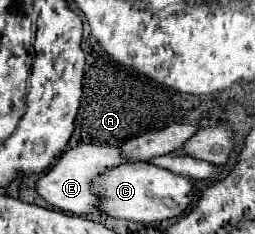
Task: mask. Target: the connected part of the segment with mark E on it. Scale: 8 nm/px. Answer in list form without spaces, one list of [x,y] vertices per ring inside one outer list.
[[[77,145],[73,149],[67,149],[63,157],[51,169],[39,179],[37,191],[39,195],[51,203],[53,207],[75,213],[75,215],[97,215],[99,211],[99,197],[93,191],[95,181],[107,173],[107,169],[119,167],[123,163],[129,163],[127,157],[119,151],[119,147],[101,147],[101,145]]]

